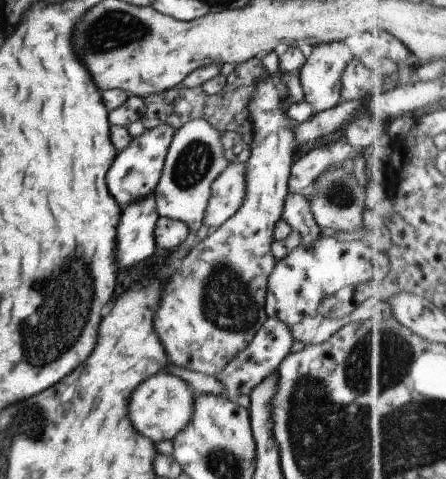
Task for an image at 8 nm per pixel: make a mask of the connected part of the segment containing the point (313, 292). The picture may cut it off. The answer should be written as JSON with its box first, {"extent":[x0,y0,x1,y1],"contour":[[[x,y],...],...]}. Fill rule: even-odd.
{"extent":[265,233,391,345],"contour":[[[380,233],[319,236],[310,247],[298,246],[278,260],[268,278],[265,296],[266,315],[284,322],[294,340],[306,345],[320,345],[336,335],[351,318],[334,318],[322,312],[322,302],[336,296],[342,288],[349,286],[359,291],[374,278],[386,278],[391,272],[391,258],[386,254],[385,238]],[[374,234],[374,248],[368,244]]]}

